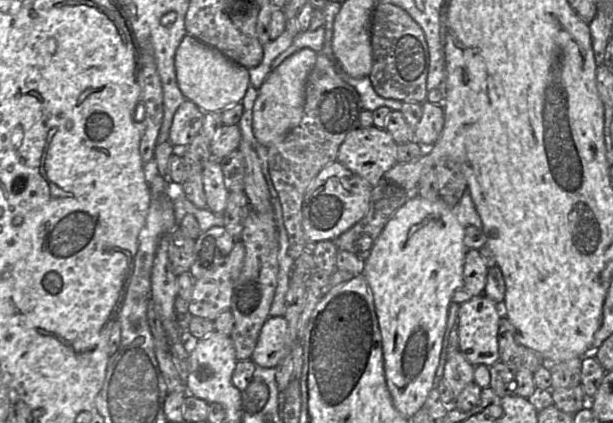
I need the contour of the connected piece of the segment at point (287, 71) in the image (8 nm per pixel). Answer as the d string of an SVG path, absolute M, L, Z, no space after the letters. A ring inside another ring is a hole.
M303 48L285 59L278 67L270 71L261 87L253 107L253 133L265 147L280 142L295 128L304 113L306 83L317 60L317 53Z

